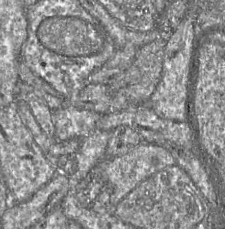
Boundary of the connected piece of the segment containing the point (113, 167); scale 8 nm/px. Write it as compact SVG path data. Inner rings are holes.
M141 142L127 153L103 160L106 187L111 188L111 202L116 207L141 182L169 166L177 164L164 146Z

